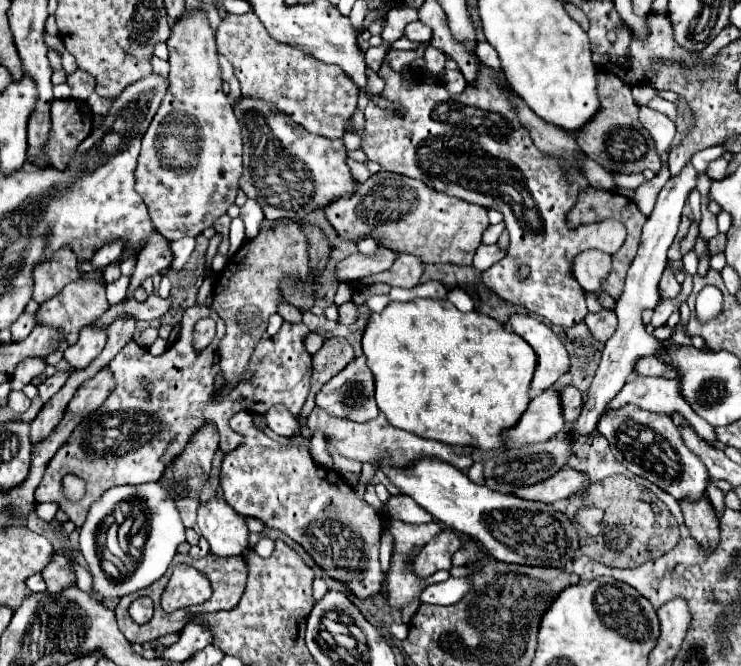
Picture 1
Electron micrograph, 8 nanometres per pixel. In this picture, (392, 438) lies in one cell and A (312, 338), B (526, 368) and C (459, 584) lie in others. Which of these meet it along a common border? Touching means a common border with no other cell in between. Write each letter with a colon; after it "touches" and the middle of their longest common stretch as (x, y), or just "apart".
A: apart
B: touches (412, 432)
C: apart

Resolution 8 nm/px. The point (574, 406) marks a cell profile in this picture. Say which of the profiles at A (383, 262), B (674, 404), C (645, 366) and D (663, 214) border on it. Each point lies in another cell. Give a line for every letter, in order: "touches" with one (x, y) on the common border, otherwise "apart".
A: apart
B: apart
C: apart
D: touches (579, 411)

